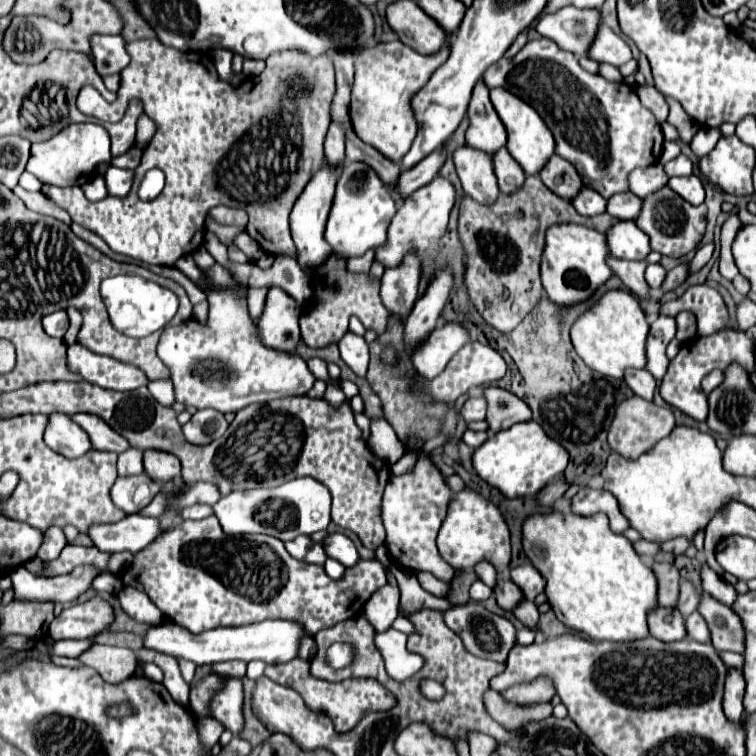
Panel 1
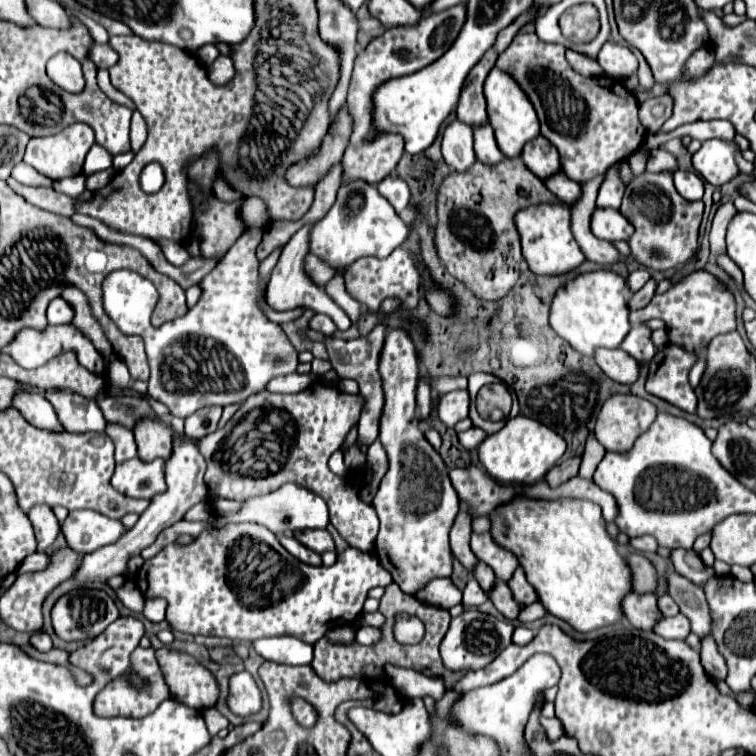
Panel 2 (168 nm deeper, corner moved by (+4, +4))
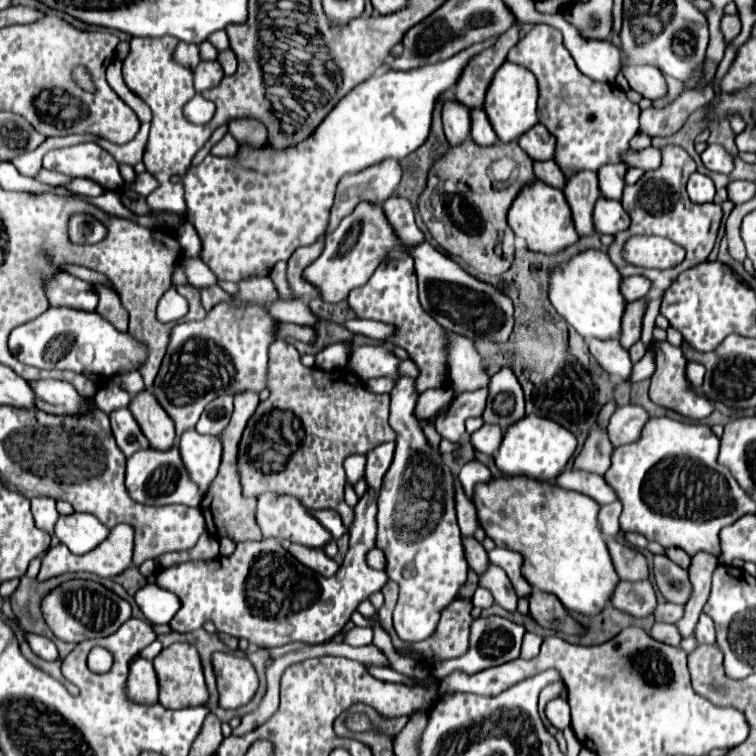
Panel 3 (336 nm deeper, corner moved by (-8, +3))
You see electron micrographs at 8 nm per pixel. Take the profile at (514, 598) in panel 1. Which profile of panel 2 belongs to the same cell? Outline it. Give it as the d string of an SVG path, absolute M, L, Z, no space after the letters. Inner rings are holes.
M478 562L478 566L474 570L476 572L472 572L472 576L478 580L480 588L484 588L484 592L488 594L494 588L494 584L496 584L496 576L494 576L492 568L488 568L484 562Z

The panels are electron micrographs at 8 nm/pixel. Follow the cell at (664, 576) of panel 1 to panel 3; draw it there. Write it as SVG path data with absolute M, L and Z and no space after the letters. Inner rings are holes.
M606 539L606 545L612 553L612 563L616 565L616 573L622 581L642 581L648 579L648 565L640 551L630 545L618 543L614 539Z

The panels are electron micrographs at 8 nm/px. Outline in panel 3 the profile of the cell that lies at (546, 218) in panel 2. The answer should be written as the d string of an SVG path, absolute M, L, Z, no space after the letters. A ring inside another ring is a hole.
M532 181L532 185L524 185L524 189L512 201L512 209L508 211L508 225L516 237L522 237L528 249L554 255L560 249L578 241L578 233L572 223L570 207L560 189L552 189L552 185L544 185L542 181Z

